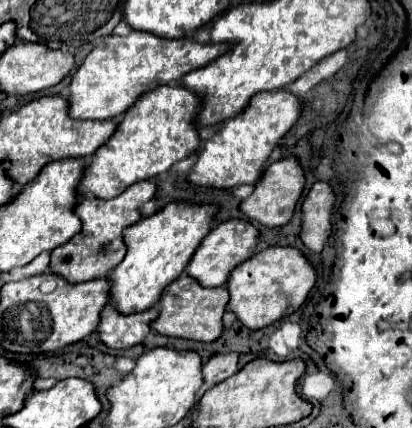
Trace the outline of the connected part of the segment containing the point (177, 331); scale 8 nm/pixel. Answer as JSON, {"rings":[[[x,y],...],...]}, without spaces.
{"rings":[[[182,273],[180,279],[176,279],[176,283],[172,283],[162,295],[160,317],[152,321],[152,329],[156,329],[162,335],[170,335],[170,337],[214,341],[224,331],[222,315],[228,309],[228,301],[230,301],[230,293],[226,287],[208,289],[208,287],[202,287],[194,277]]]}

